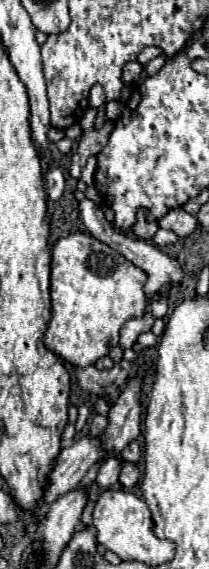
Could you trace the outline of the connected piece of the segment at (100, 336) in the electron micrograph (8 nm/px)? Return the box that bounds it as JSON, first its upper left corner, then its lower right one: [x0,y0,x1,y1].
[44,232,148,366]

